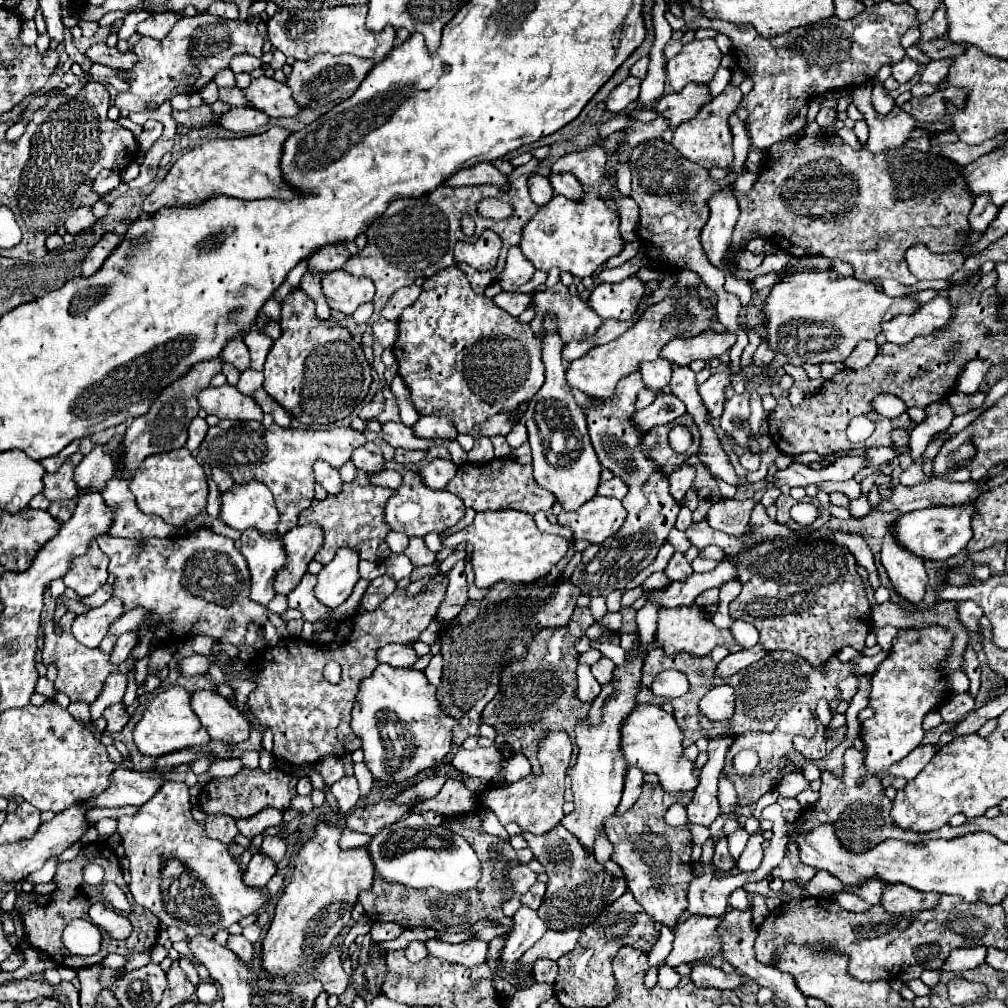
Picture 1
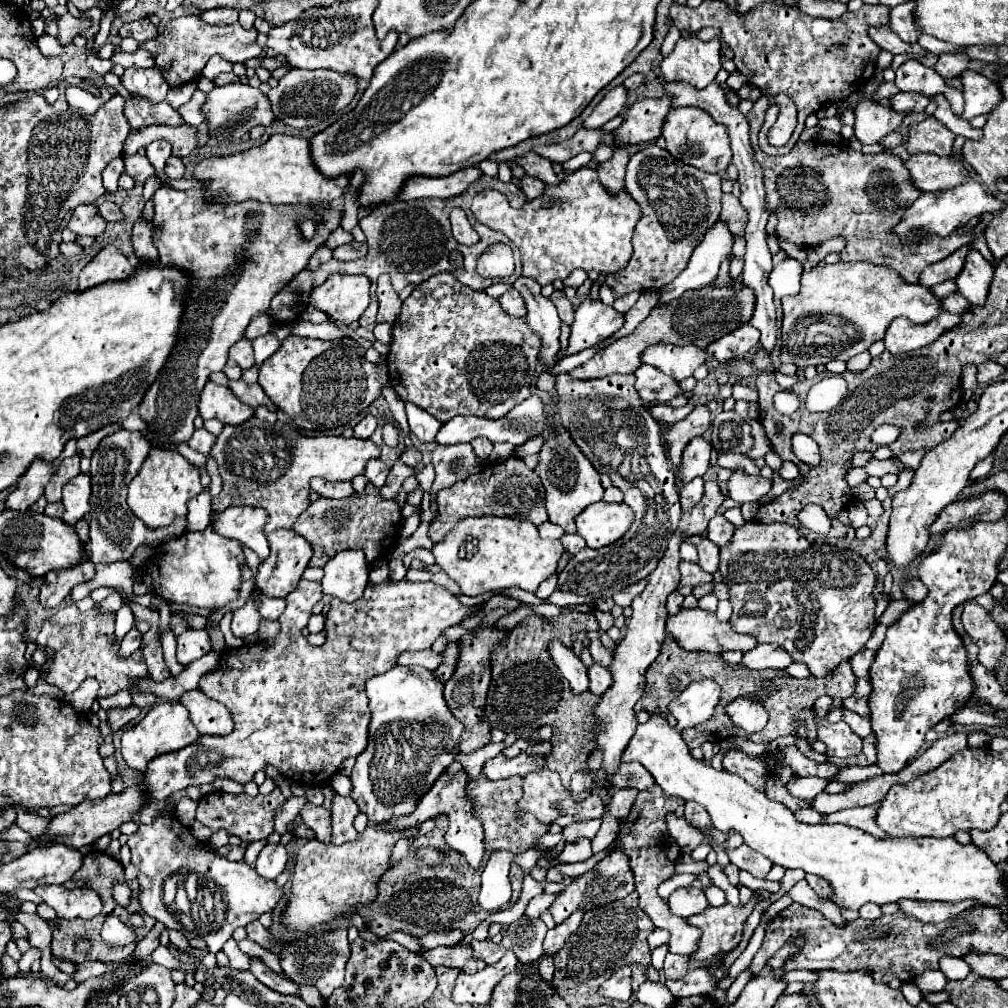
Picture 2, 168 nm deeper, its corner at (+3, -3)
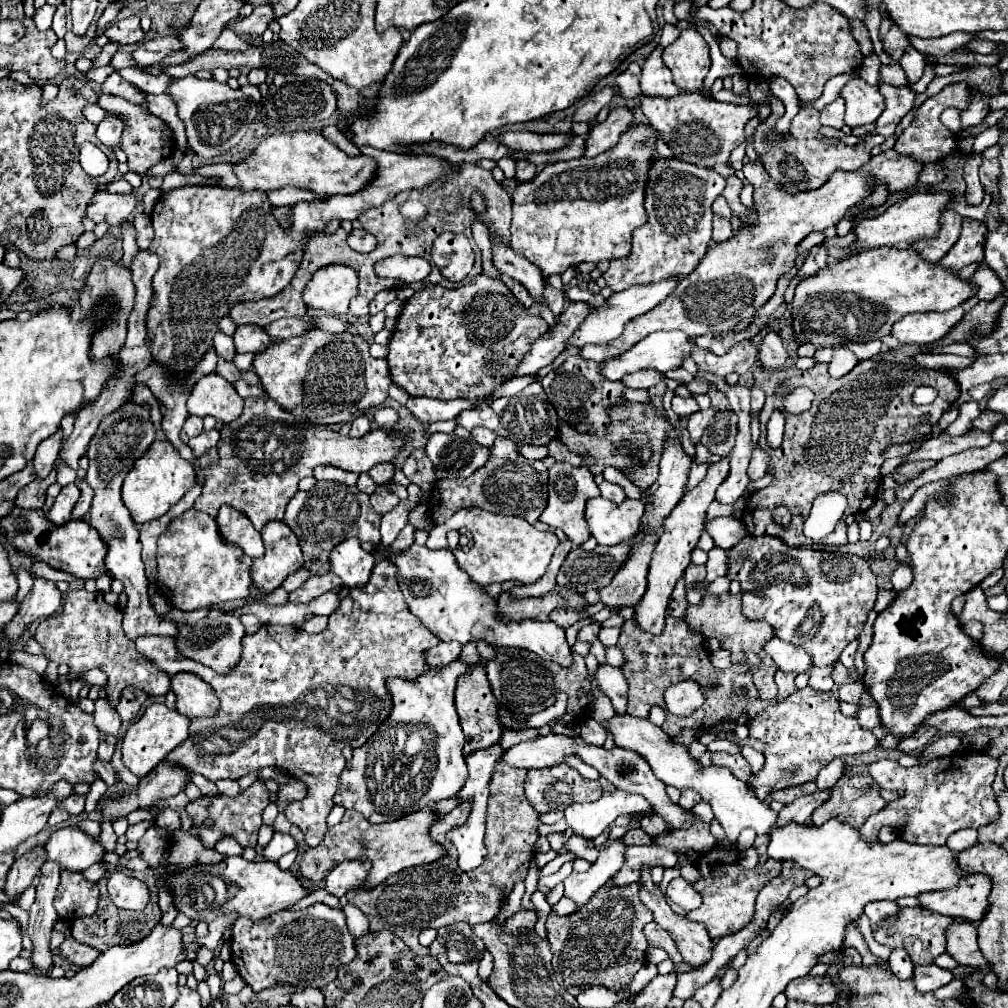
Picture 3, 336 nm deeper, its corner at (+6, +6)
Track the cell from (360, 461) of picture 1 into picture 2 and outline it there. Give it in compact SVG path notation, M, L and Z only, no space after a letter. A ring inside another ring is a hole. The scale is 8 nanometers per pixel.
M369 460L367 464L367 470L365 470L365 476L369 478L369 482L377 488L381 488L385 484L385 478L389 474L389 466L385 466L383 460Z

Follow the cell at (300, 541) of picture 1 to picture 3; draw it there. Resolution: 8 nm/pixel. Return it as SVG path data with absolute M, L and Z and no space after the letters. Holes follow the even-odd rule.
M282 521L264 525L262 541L266 553L252 565L252 581L262 591L274 591L288 575L304 565L304 557L296 535Z

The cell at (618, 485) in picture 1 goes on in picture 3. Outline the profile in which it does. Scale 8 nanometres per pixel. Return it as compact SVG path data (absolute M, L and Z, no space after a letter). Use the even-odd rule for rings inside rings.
M608 481L600 483L600 493L602 493L606 499L612 499L614 503L618 503L618 501L624 501L624 499L626 499L624 489L622 489L620 485L616 485L616 483L608 483Z

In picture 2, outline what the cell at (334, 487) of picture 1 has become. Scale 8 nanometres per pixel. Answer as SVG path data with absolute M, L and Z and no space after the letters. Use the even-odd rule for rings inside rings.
M313 478L311 488L325 498L347 498L355 492L351 482L329 482L325 478Z

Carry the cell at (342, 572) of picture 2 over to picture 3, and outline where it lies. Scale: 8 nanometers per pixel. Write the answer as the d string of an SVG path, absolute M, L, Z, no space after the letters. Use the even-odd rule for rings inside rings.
M356 537L336 545L330 551L328 561L330 571L338 575L346 587L364 587L372 567L376 565L372 553L364 551L360 547L360 541L356 541Z

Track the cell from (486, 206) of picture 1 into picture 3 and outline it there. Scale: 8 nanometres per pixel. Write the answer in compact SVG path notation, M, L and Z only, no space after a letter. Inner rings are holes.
M634 125L622 133L620 141L598 157L580 157L572 161L558 161L546 165L530 183L520 183L512 195L512 249L514 253L526 257L530 263L538 265L542 277L554 273L562 275L570 267L578 267L582 261L612 261L630 253L632 229L644 225L644 181L648 173L648 157L656 157L654 151L656 131L652 127Z

